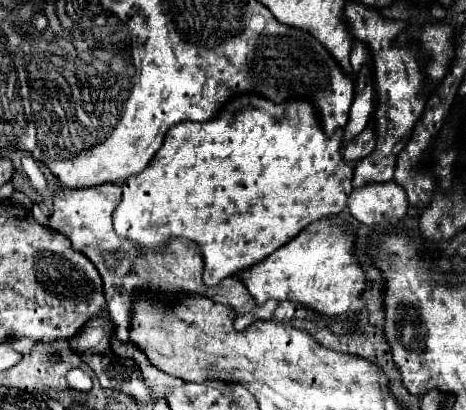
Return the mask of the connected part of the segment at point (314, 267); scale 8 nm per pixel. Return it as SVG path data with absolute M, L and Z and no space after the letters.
M323 217L315 221L313 225L305 227L295 237L295 241L289 241L285 247L277 249L277 253L269 255L265 261L253 265L253 269L245 269L245 273L241 273L239 277L243 279L247 291L253 295L257 303L265 303L269 299L299 301L301 305L307 305L325 317L337 317L347 313L351 303L361 297L367 283L367 273L361 267L361 261L355 253L355 239L347 235L341 217Z

